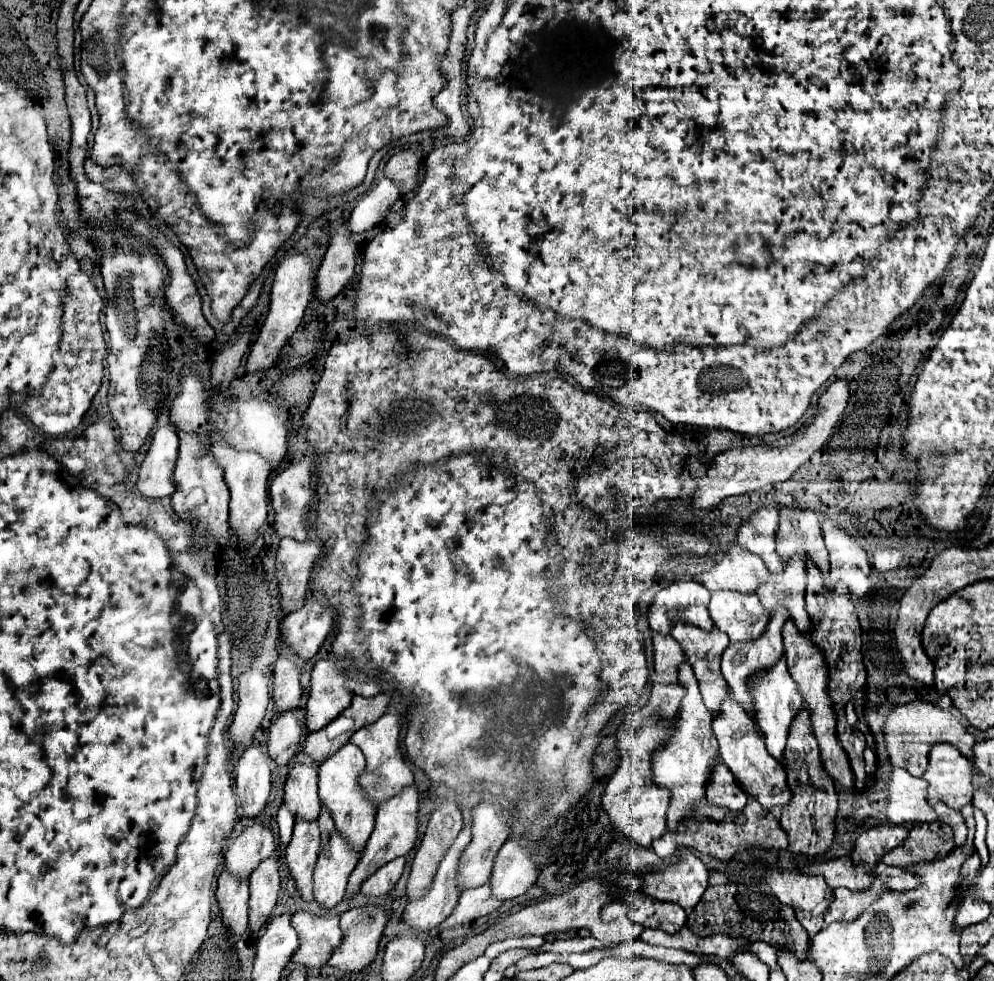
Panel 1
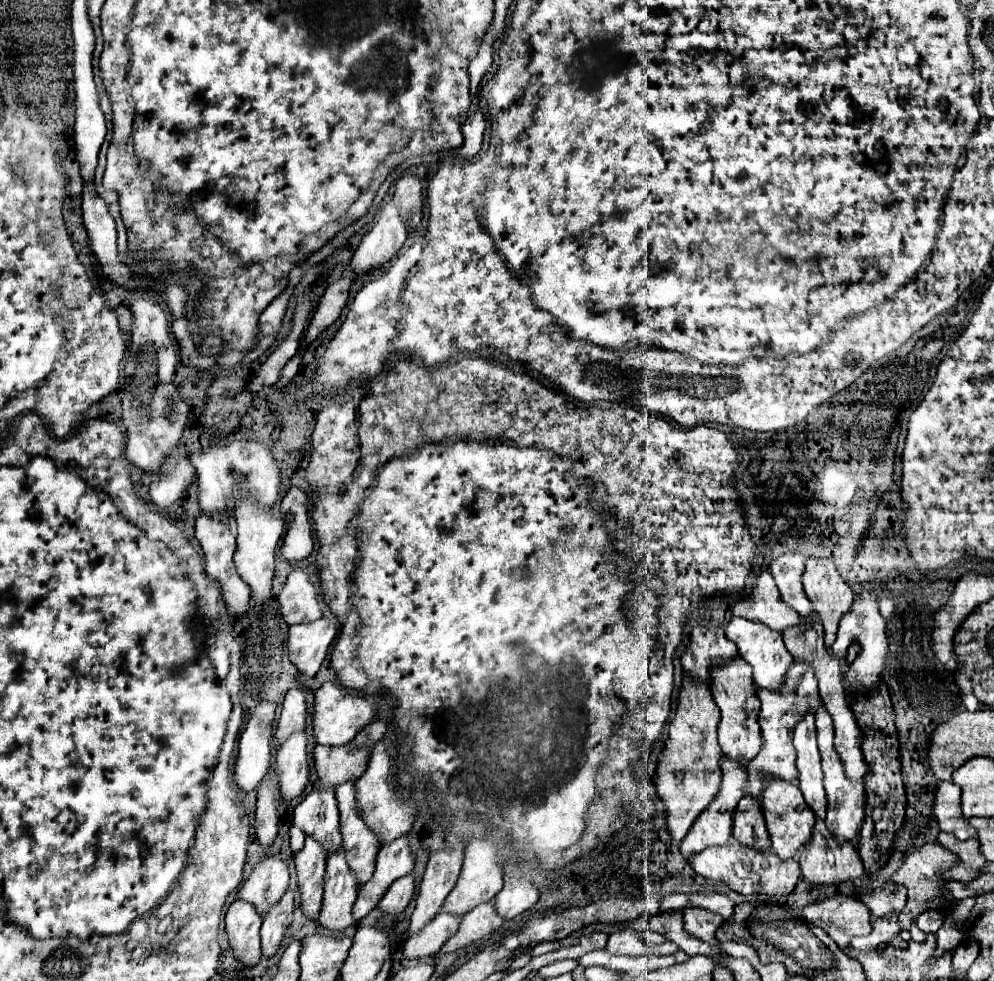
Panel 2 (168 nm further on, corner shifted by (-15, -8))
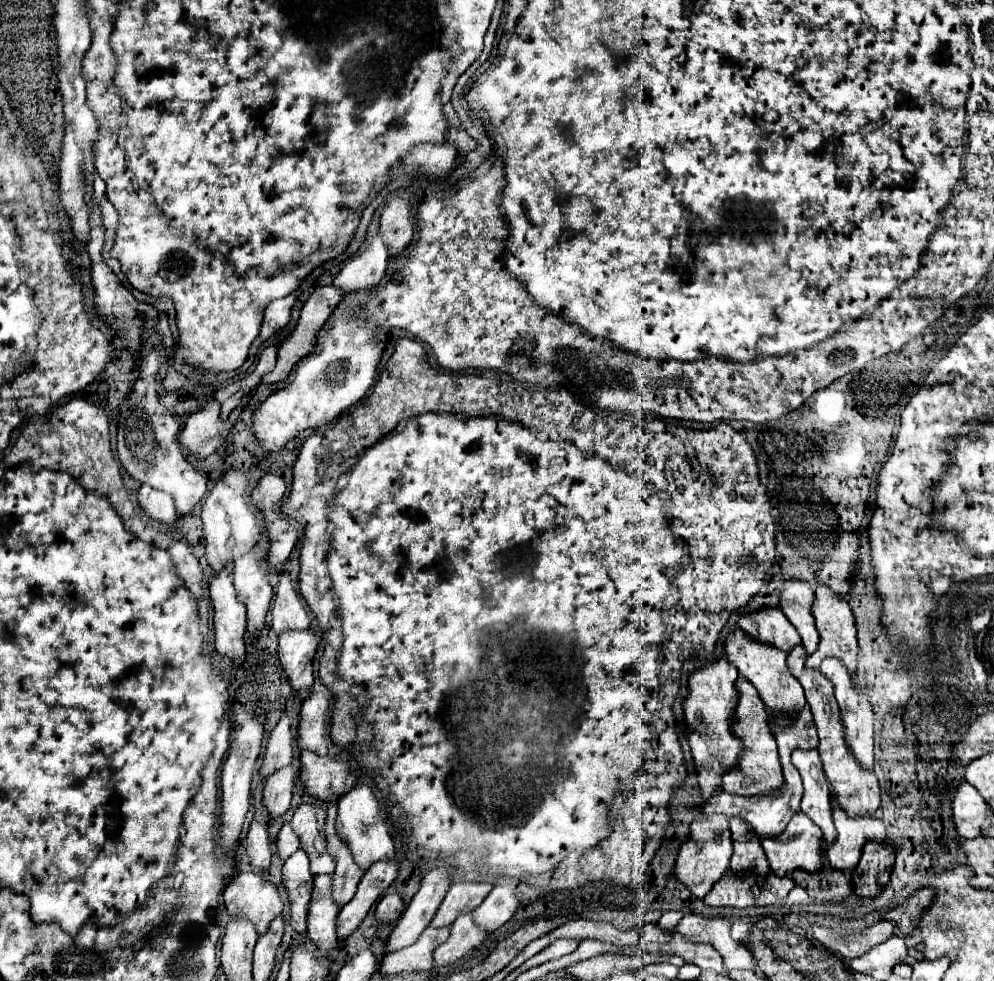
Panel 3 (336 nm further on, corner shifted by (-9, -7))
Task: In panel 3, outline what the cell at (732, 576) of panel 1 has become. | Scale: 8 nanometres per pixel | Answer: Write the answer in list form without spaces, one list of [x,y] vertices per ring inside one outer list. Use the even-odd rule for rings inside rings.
[[[760,607],[756,611],[746,611],[740,615],[740,629],[760,641],[768,641],[784,651],[790,651],[800,643],[798,631],[778,607]]]

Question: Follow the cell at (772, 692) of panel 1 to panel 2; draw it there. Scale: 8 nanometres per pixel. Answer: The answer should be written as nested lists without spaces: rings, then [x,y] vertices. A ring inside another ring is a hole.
[[[806,714],[794,730],[794,746],[798,752],[798,788],[804,794],[806,804],[814,810],[818,818],[826,818],[828,798],[822,784],[822,768],[820,768],[820,752],[816,742],[816,724],[814,714]]]

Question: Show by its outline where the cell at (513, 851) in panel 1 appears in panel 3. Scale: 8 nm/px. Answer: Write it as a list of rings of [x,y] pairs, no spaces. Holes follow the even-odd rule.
[[[500,883],[496,885],[490,895],[482,901],[480,907],[474,909],[474,921],[484,927],[486,931],[496,931],[502,927],[518,909],[518,897],[512,885]]]

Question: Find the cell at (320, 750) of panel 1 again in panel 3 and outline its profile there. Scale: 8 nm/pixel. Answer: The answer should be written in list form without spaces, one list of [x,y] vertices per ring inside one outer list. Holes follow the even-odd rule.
[[[302,751],[300,779],[306,791],[320,801],[338,801],[358,781],[348,761],[334,759],[330,755],[318,755],[314,751]]]

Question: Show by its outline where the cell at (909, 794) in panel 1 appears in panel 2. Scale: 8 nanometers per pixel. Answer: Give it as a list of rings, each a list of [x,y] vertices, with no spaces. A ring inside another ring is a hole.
[[[942,782],[934,798],[934,818],[940,822],[942,832],[952,832],[960,840],[974,838],[976,828],[970,826],[960,810],[962,790],[954,782]]]

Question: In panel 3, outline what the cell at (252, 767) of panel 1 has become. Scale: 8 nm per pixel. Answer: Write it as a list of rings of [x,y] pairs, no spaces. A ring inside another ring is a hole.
[[[260,821],[250,823],[248,835],[246,835],[246,851],[252,865],[260,869],[268,869],[272,853],[270,853],[270,841],[268,841],[268,831],[264,823]]]

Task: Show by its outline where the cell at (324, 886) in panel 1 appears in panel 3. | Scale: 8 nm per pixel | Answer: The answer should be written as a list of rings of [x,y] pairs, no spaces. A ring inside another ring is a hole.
[[[332,875],[314,877],[314,893],[308,909],[308,937],[318,943],[320,949],[334,949],[338,945],[336,937],[336,917],[338,903],[332,897]]]

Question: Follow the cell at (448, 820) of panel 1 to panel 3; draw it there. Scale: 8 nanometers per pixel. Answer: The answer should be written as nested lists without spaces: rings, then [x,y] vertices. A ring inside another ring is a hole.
[[[444,867],[430,869],[420,881],[418,893],[412,897],[396,929],[390,933],[386,951],[396,951],[412,945],[420,933],[430,925],[436,909],[440,907],[450,885],[450,873]]]

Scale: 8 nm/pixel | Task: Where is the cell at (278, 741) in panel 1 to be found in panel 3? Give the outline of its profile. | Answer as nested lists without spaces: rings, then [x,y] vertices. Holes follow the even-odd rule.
[[[292,765],[278,769],[270,777],[266,777],[264,805],[272,817],[288,811],[290,801],[292,801],[294,783],[296,783],[296,771],[292,769]]]

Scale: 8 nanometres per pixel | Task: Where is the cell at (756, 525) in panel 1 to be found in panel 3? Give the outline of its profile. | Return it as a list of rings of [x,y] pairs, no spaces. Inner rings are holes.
[[[790,579],[784,583],[784,589],[780,593],[780,605],[778,605],[782,613],[788,617],[788,621],[800,633],[808,653],[812,653],[818,647],[818,639],[820,639],[814,625],[814,617],[810,613],[812,599],[814,599],[814,591],[808,585]]]

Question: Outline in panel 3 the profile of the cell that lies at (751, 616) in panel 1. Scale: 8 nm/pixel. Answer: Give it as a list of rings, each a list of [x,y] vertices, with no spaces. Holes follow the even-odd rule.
[[[734,629],[728,633],[724,649],[728,659],[738,667],[738,673],[756,687],[760,699],[766,705],[766,711],[774,711],[778,715],[778,721],[782,721],[782,717],[794,715],[806,705],[804,689],[798,683],[798,679],[788,671],[786,653],[782,653],[782,649],[774,649],[774,645],[762,645],[762,641],[750,641],[750,637],[742,633],[742,629]]]

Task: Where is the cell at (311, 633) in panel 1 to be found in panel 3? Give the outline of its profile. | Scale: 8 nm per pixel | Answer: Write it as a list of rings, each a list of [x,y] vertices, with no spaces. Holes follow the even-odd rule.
[[[312,629],[302,631],[286,631],[280,637],[278,657],[284,673],[294,689],[304,691],[312,685],[312,659],[316,655],[320,637]]]

